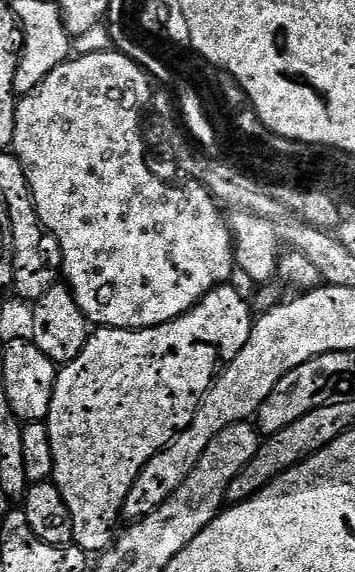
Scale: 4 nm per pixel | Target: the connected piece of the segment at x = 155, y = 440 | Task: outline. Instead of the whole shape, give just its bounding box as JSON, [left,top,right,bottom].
[46,283,256,555]

